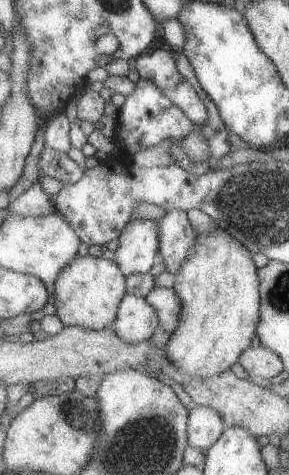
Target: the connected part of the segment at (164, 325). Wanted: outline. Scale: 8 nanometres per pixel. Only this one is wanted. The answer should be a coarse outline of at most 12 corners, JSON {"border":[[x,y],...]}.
{"border":[[153,286],[144,299],[159,328],[175,332],[182,304],[172,287]]}

